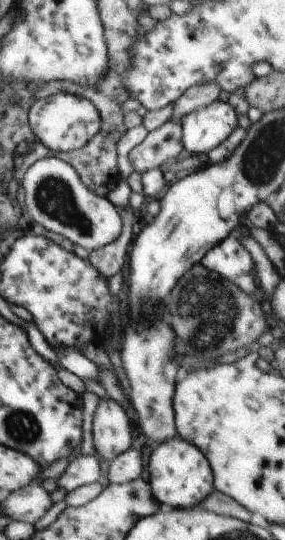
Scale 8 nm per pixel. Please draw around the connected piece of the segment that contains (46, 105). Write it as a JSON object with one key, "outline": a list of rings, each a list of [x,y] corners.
{"outline":[[[66,93],[38,99],[28,111],[28,122],[33,133],[56,156],[62,152],[80,151],[97,135],[101,120],[100,111],[91,101]]]}

